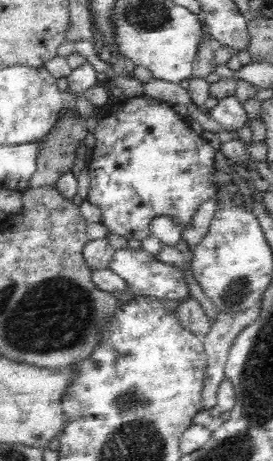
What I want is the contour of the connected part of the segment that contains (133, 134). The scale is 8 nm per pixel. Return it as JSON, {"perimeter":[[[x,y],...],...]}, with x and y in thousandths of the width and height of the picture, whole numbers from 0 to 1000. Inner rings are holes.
{"perimeter":[[[546,208],[476,210],[473,215],[436,217],[410,234],[385,245],[363,267],[341,282],[352,302],[344,325],[333,328],[319,345],[322,375],[330,384],[330,408],[322,414],[319,436],[370,453],[370,484],[392,492],[396,501],[443,512],[447,516],[520,521],[531,512],[549,512],[549,488],[568,471],[612,469],[641,477],[663,490],[663,497],[700,484],[711,462],[725,456],[729,445],[791,423],[791,397],[780,393],[788,367],[788,323],[773,319],[766,306],[751,304],[736,291],[722,289],[678,256],[634,241],[634,232],[597,219],[560,215]]]}

